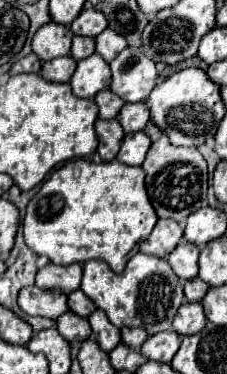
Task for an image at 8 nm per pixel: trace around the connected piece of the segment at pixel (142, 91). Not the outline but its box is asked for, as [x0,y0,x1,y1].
[110,48,158,102]

